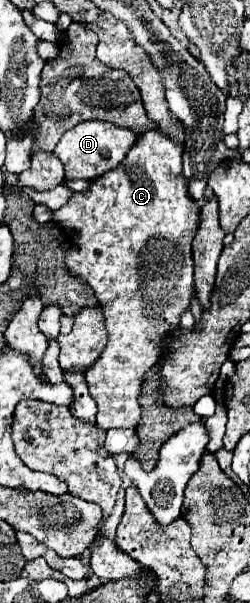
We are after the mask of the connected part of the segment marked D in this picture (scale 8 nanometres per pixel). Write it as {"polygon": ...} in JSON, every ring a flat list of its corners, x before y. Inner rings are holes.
{"polygon":[[89,120,65,132,63,138,57,142,53,154,63,162,67,180,95,180,107,170,117,168,119,162,127,156,129,148,135,144,135,140,137,136,129,128,101,120]]}

